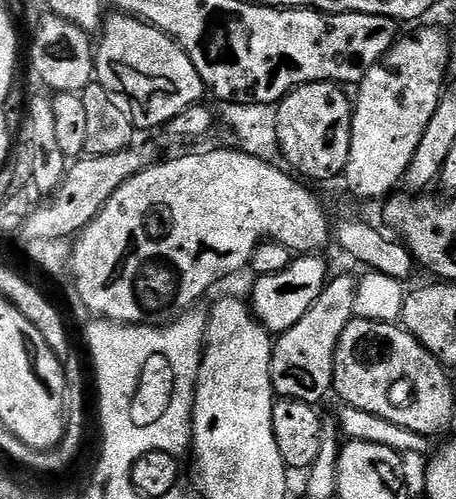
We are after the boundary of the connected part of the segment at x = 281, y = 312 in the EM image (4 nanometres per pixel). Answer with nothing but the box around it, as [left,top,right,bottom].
[250,253,330,337]

